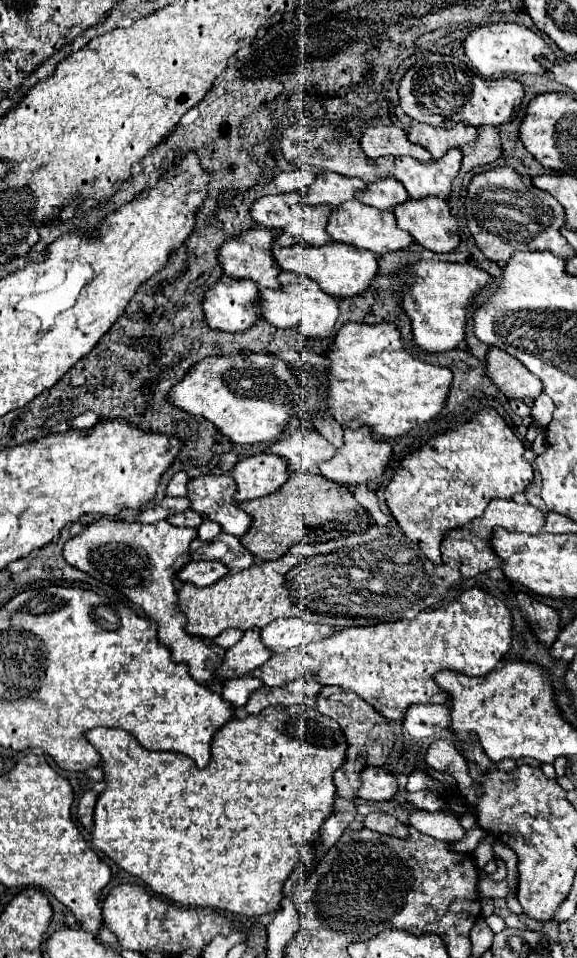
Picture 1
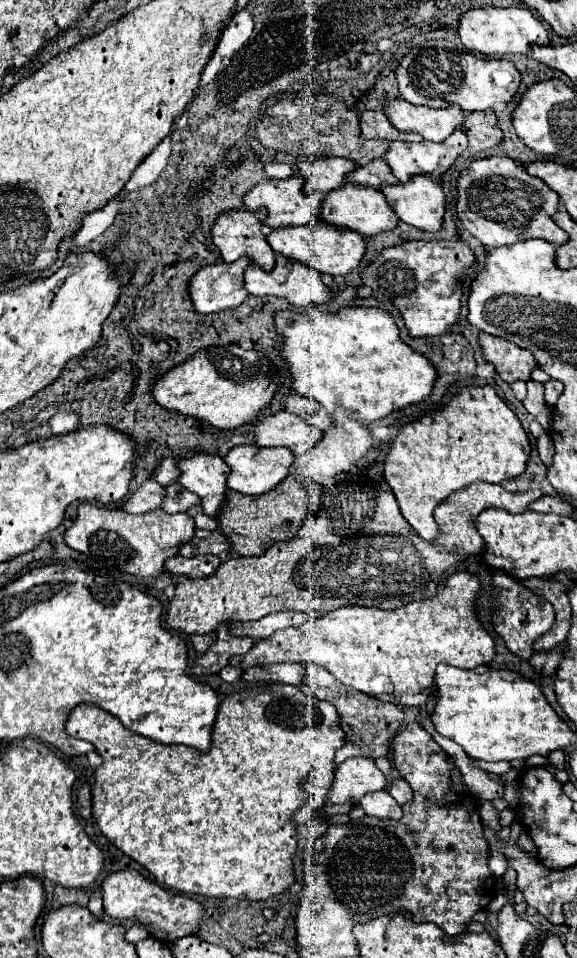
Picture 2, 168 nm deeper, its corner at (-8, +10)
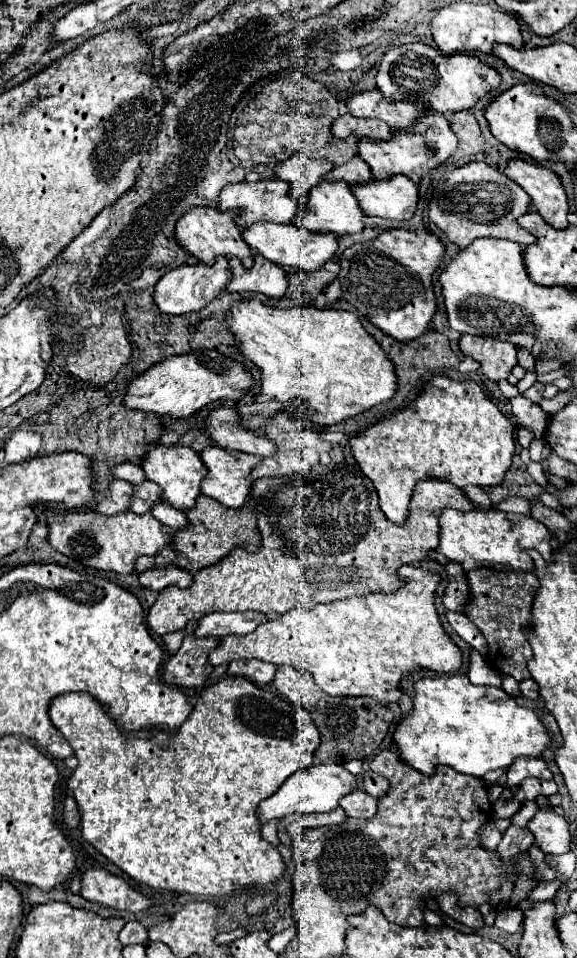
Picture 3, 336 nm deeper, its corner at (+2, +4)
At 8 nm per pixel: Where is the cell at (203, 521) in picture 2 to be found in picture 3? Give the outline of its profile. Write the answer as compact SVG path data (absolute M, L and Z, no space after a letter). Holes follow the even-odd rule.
M157 501L157 503L151 507L151 515L153 515L157 521L161 521L165 527L173 529L173 531L187 527L185 513L179 511L179 509L175 509L175 507L171 507L171 505L165 503L165 501Z

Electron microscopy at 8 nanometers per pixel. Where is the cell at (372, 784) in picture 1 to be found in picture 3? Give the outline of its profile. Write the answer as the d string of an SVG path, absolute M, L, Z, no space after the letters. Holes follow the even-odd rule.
M313 763L307 769L299 769L299 773L291 775L277 793L267 797L265 801L259 803L257 807L257 817L261 823L269 823L273 819L283 819L293 813L325 813L333 811L337 807L337 801L351 793L355 789L355 775L351 775L347 769L341 765L323 765L323 763Z

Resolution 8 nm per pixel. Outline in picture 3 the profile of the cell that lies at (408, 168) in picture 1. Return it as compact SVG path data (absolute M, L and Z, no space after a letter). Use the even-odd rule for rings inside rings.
M427 111L417 121L419 123L411 125L407 131L393 131L393 137L389 141L377 141L377 139L359 141L357 145L359 157L371 167L371 173L375 179L389 179L391 175L403 173L415 183L419 183L421 175L435 169L457 149L455 133L451 131L451 125L443 113Z

